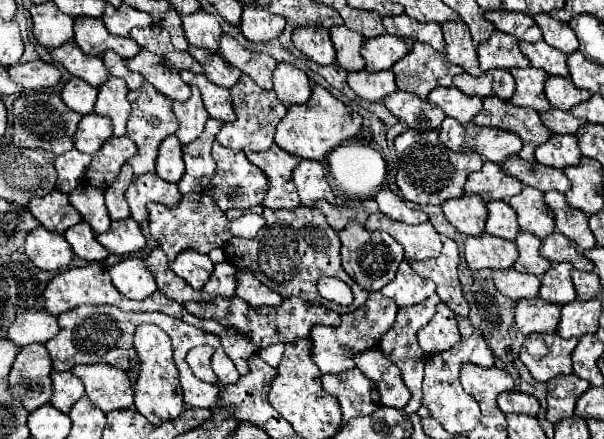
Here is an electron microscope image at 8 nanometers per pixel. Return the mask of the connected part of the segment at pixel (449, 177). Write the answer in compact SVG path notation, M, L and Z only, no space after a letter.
M408 129L394 141L398 155L398 177L396 185L404 199L416 205L442 205L446 199L460 197L464 183L472 171L482 167L482 157L476 151L450 151L438 141L438 131L416 131Z

